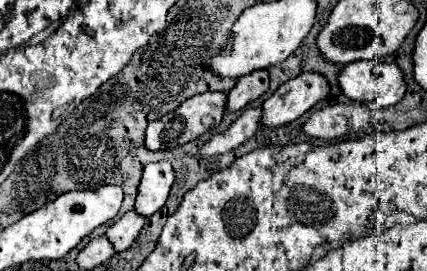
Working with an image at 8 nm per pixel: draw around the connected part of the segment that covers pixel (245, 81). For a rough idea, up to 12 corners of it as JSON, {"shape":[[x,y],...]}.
{"shape":[[268,70],[242,76],[226,112],[242,110],[268,90]]}

